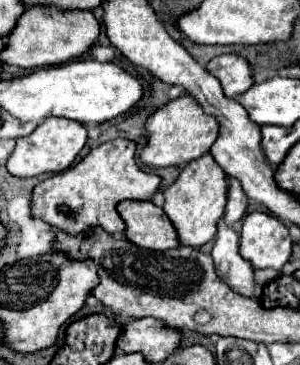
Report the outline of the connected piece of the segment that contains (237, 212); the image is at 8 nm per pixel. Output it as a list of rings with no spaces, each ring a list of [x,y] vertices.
[[[227,177],[227,179],[229,179],[229,189],[227,189],[227,205],[225,205],[223,219],[227,223],[235,223],[245,215],[247,197],[245,197],[237,179],[233,179],[233,177]]]

